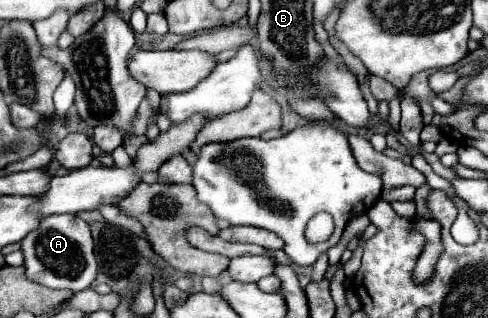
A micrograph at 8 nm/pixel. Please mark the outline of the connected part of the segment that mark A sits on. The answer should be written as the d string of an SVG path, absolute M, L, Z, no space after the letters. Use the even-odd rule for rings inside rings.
M61 214L61 216L43 218L39 230L23 238L21 246L23 246L21 250L25 256L27 278L47 288L63 286L71 292L81 292L81 290L87 290L97 278L97 260L93 254L91 228L79 216Z

